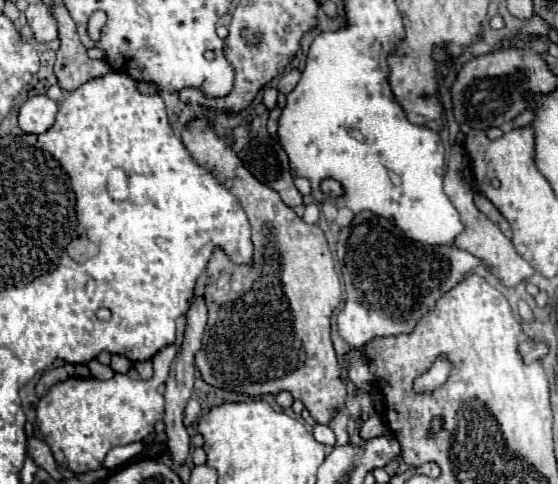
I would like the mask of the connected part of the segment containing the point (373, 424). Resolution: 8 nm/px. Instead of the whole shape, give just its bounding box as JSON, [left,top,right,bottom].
[359,414,387,440]

